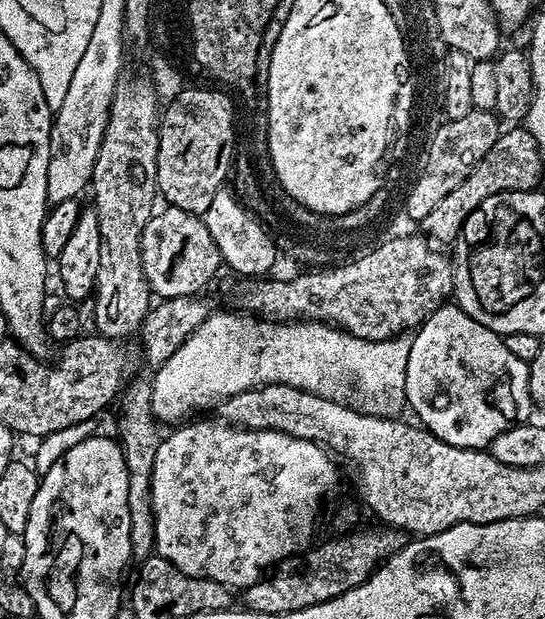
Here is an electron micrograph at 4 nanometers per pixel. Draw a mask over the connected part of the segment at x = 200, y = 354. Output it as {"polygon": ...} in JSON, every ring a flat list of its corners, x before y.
{"polygon":[[230,311,231,313,215,313,212,312,210,316,208,316,207,321,201,325,201,327,197,327,197,331,193,331,193,335,189,335,189,339,185,339,185,343,181,343,181,347,177,347,177,351,173,351,173,355,169,355,169,359,163,364,158,366,154,370,155,377,153,376,153,380,151,381,151,406,153,407,153,411,155,412,156,422,164,423,163,421,175,421,171,423,179,423,184,419,190,418,192,415,190,413,195,413,198,409,207,409,212,405,212,407,218,406,220,402,228,397,232,397,233,395,237,395,238,393,244,393,246,389,257,389,261,385,288,385,289,387,297,387,298,389,304,389,305,391,309,391,313,395,317,395,318,397,324,397,325,399,329,399,330,401,341,401,344,403,348,403,352,408,356,408,365,413,371,413,375,417,393,417,398,418,400,416,399,413,404,411,405,406,407,405,406,399,406,391,405,391,405,377,406,377,406,368,409,362,409,351,412,338,407,335,400,335,397,337,391,337,388,341,366,341,365,339,361,339,360,337,354,337,353,335,349,335,348,333,344,333,343,330,335,328,334,325,329,325,321,321,304,321,302,319,296,319,294,321,289,321,286,323,280,323,277,321,269,321,266,319,260,319,255,315,244,315,239,311]]}

